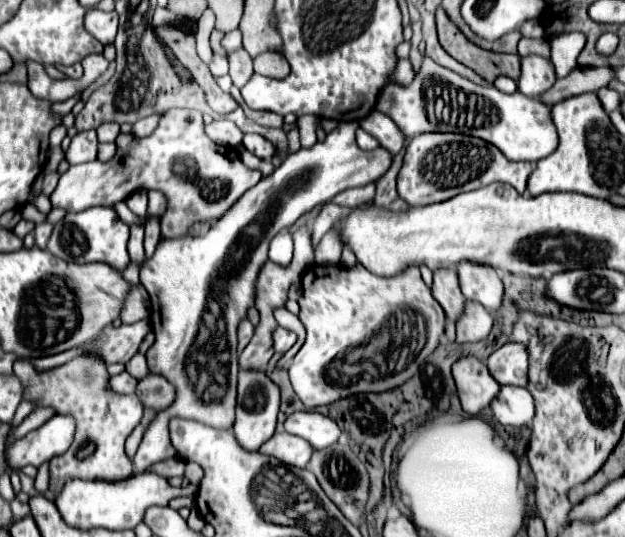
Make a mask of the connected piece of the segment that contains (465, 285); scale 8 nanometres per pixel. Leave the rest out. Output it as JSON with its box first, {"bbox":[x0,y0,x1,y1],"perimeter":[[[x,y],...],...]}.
{"bbox":[457,261,503,313],"perimeter":[[[467,261],[457,265],[461,293],[475,303],[481,303],[491,313],[499,311],[503,301],[503,283],[495,269],[483,265],[469,265]]]}

